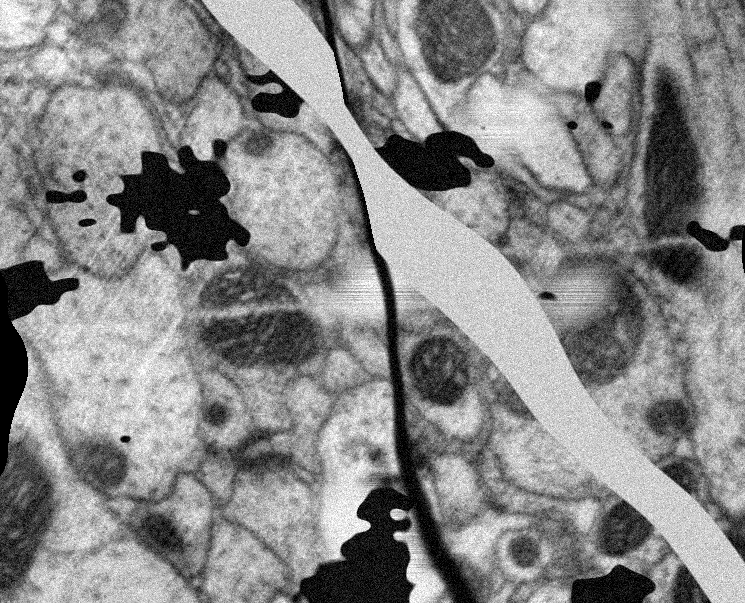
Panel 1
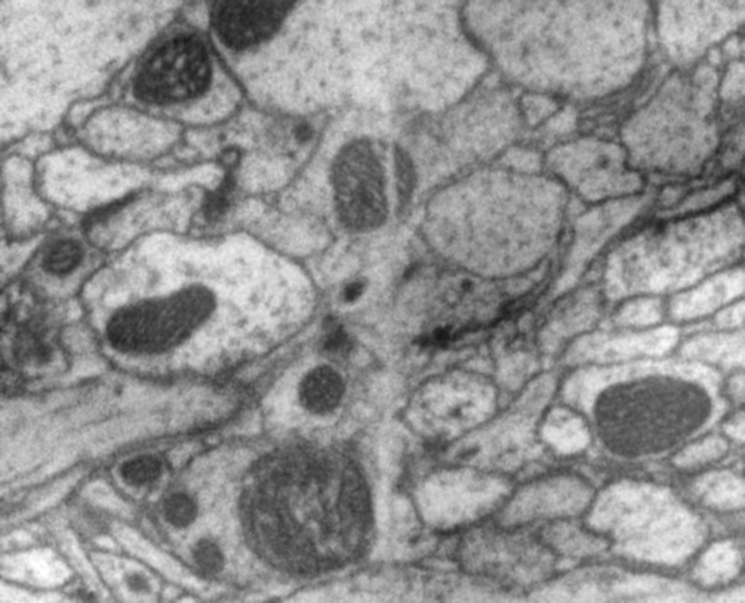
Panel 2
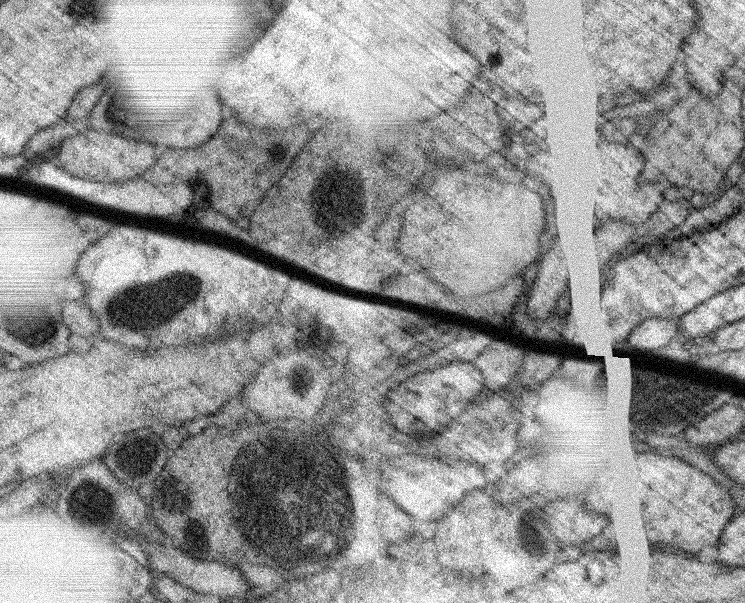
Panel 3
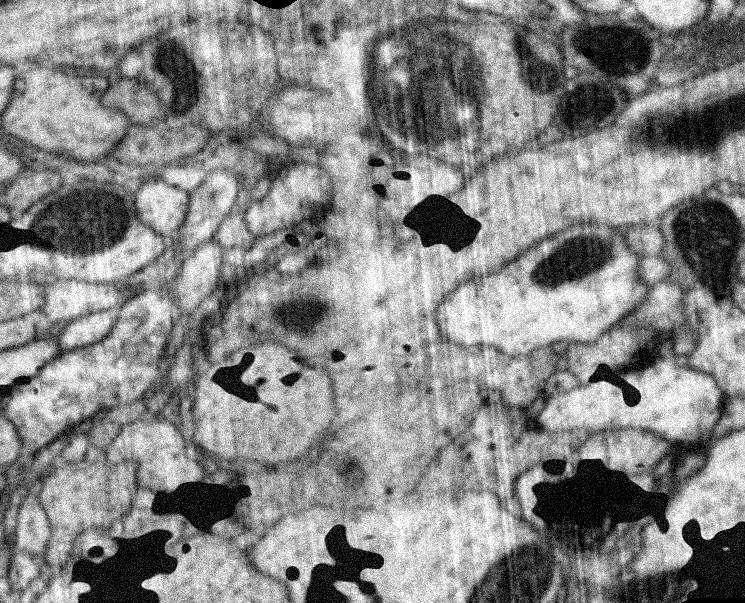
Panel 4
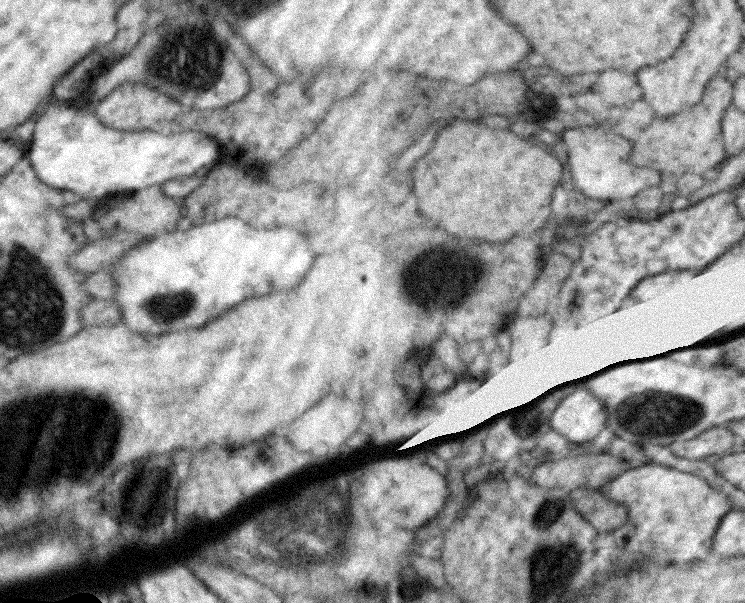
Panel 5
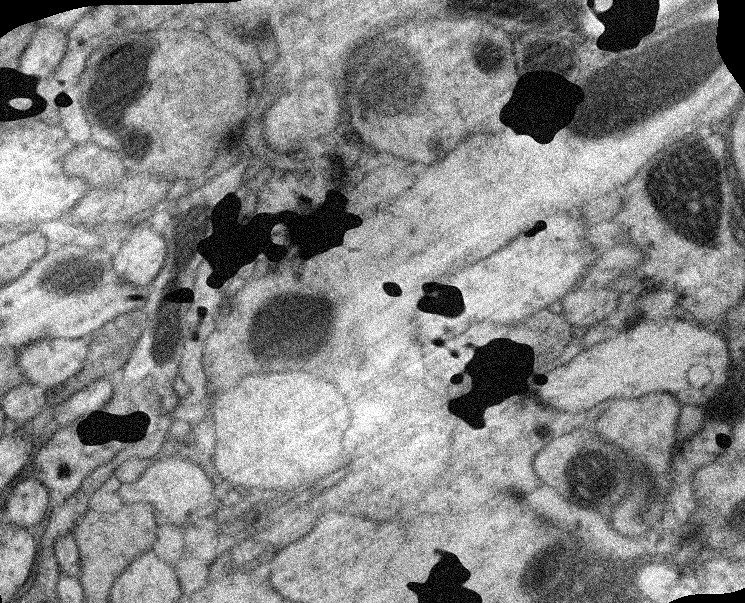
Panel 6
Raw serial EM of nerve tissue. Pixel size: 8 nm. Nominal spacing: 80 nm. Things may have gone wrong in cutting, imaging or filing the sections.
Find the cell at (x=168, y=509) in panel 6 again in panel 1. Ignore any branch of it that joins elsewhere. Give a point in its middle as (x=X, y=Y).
(x=220, y=113)

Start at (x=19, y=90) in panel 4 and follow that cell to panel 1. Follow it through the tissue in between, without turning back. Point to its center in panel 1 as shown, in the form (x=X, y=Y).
(x=564, y=45)

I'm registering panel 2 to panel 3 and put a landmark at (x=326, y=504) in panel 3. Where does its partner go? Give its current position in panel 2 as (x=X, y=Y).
(x=340, y=514)

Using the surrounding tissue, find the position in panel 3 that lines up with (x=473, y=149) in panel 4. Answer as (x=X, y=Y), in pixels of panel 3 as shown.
(x=241, y=431)

